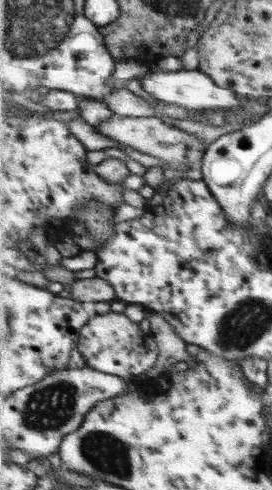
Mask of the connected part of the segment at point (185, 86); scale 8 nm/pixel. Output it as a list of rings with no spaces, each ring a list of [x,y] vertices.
[[[149,68],[144,75],[138,77],[138,80],[143,90],[153,99],[166,104],[178,104],[178,106],[192,109],[195,112],[215,108],[237,112],[241,106],[236,93],[232,90],[221,88],[212,80],[210,75],[199,71],[198,68],[196,70],[180,70],[176,72],[164,72],[164,70],[154,72],[152,68]]]

